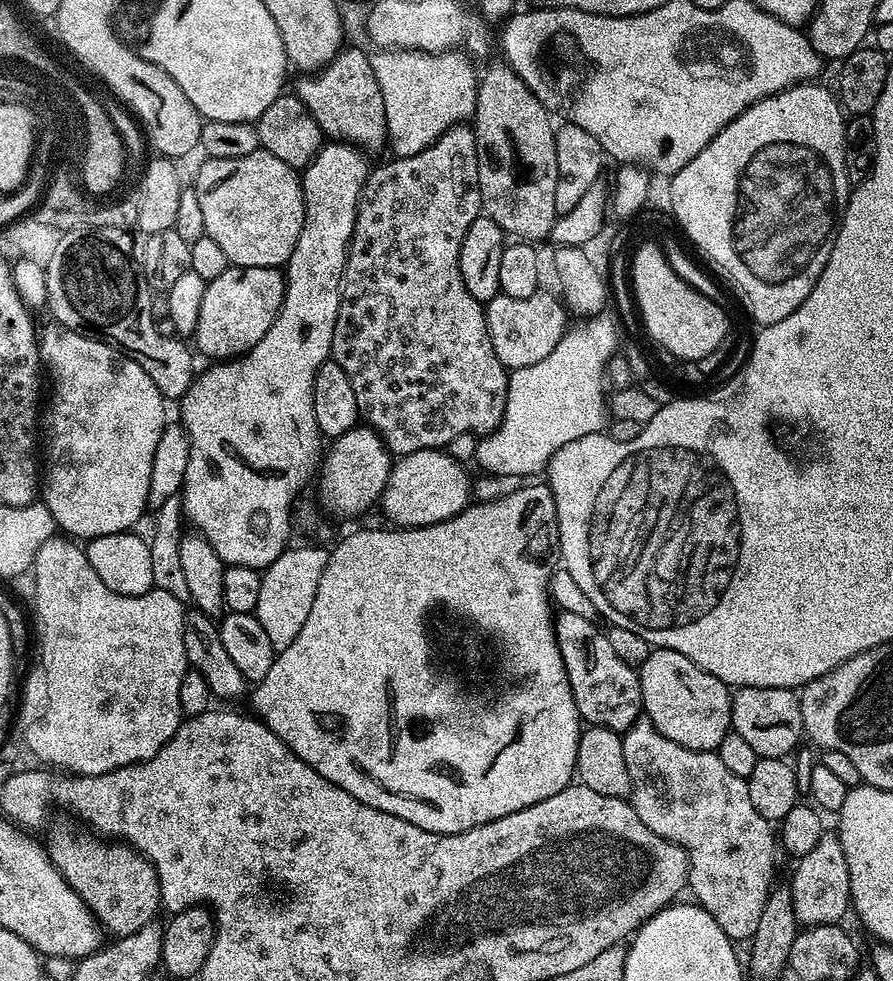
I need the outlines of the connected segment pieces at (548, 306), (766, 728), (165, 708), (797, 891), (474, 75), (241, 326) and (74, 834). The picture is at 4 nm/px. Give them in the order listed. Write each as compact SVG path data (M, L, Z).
M547 290L530 294L530 298L510 298L498 295L487 301L484 309L486 326L490 334L490 342L494 346L494 354L509 370L534 366L534 362L542 362L554 346L564 337L570 324L570 316L559 295L551 296Z
M737 688L732 692L731 731L742 734L760 758L784 758L801 743L800 697L791 688Z
M64 534L42 542L35 572L40 661L22 685L28 701L18 704L18 711L24 715L25 749L44 763L41 765L77 776L106 774L154 758L182 723L178 690L189 669L186 646L182 646L185 601L161 586L153 586L141 596L123 596L110 590L94 574L87 551Z
M826 830L818 838L810 854L795 861L790 887L796 923L813 928L819 924L840 924L844 915L849 915L852 895L850 894L850 870L846 870L846 856L842 854L840 837L835 831Z
M376 50L371 57L374 78L378 78L382 102L386 105L387 147L390 152L392 148L393 157L418 154L455 124L475 117L478 72L472 69L473 61L463 51Z
M229 266L218 278L207 281L202 294L202 310L198 314L198 326L194 333L197 353L209 356L209 361L223 362L244 355L270 330L274 318L284 301L286 276L280 268L238 268Z
M71 823L60 824L49 834L46 851L74 894L86 902L101 929L105 933L113 932L112 936L119 938L134 934L155 921L156 911L161 911L162 905L158 874L152 863L129 844L109 842L85 830L79 823Z

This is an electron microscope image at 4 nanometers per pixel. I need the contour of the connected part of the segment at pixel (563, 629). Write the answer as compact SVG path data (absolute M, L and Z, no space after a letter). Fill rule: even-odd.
M557 611L554 616L554 627L556 630L556 641L558 642L558 650L562 654L562 666L566 666L566 678L570 682L570 694L574 696L574 706L578 710L581 721L585 725L594 727L594 728L605 728L606 730L614 730L618 733L625 733L628 730L628 727L634 723L635 720L641 719L642 709L644 703L642 702L642 690L640 689L640 678L637 672L637 669L631 664L622 662L622 658L618 658L618 653L610 647L610 638L608 637L607 631L602 627L599 628L599 623L587 620L582 618L581 615L570 614L563 611Z

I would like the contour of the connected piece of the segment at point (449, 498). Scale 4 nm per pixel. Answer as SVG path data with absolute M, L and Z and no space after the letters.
M427 448L426 450L414 450L410 454L399 457L393 463L392 473L384 487L384 494L380 497L379 507L384 507L384 512L389 516L393 525L401 528L421 528L437 524L443 520L449 520L456 516L462 509L468 507L473 499L472 486L473 481L468 480L468 468L449 456L447 451L438 448Z

